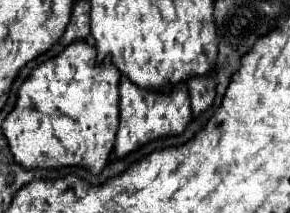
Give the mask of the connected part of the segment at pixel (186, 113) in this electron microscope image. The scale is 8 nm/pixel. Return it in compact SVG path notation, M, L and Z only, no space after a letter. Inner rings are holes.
M128 79L120 81L120 127L116 133L116 145L114 145L114 155L116 159L124 159L128 153L140 149L142 145L162 139L162 137L172 137L172 135L182 135L192 121L192 111L190 111L190 99L186 85L174 87L170 95L162 95L156 91L142 91L140 87L134 87Z

